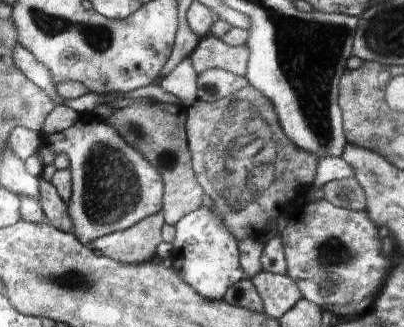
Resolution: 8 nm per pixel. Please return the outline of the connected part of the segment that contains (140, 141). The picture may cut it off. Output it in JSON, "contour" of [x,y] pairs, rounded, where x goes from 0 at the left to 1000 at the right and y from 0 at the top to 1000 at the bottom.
{"contour":[[[376,309],[361,315],[337,312],[314,333],[287,333],[287,346],[277,358],[257,367],[267,382],[292,388],[302,419],[312,425],[329,450],[349,462],[366,480],[366,492],[396,523],[408,560],[406,587],[406,636],[399,642],[408,682],[436,691],[450,664],[468,661],[470,651],[500,633],[500,602],[507,581],[498,572],[498,560],[488,554],[485,523],[478,520],[475,471],[470,468],[465,437],[465,401],[458,382],[465,376],[465,330],[453,318],[396,315],[396,309]]]}

